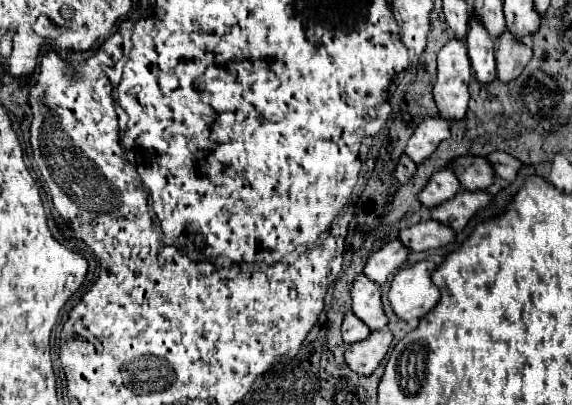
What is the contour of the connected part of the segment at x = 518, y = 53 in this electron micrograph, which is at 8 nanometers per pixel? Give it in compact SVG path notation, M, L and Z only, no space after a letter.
M505 31L497 39L497 49L495 49L497 77L501 81L515 79L523 71L523 67L531 59L531 55L533 55L533 51L529 45L525 45L523 41L515 39L509 31Z

